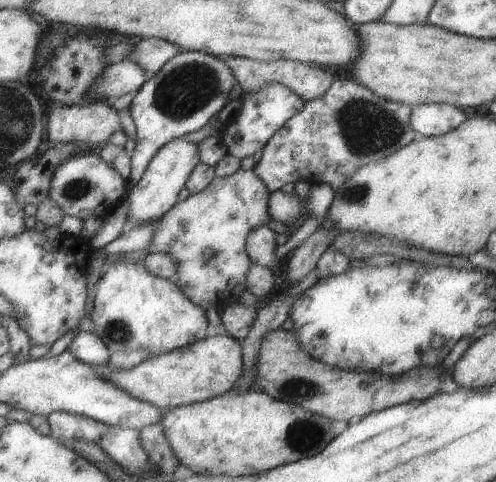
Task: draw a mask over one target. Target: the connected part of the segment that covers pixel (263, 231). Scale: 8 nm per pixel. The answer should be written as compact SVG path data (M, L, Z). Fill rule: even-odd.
M268 225L257 227L249 232L246 238L245 250L252 263L272 268L280 260L276 257L276 234Z

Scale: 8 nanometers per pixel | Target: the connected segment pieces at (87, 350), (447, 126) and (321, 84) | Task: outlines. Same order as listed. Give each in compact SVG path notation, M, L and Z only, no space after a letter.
M80 331L68 349L77 360L92 366L104 366L112 356L110 350L94 332Z
M425 103L412 107L410 127L418 137L447 134L462 125L470 112L447 103Z
M229 55L220 56L218 58L221 58L226 66L228 66L234 79L242 87L244 94L258 91L263 86L263 83L276 82L286 86L297 96L300 96L305 102L308 102L324 95L335 82L335 79L328 70L322 70L319 65L312 63L302 63L292 59L262 62L245 57L232 57Z

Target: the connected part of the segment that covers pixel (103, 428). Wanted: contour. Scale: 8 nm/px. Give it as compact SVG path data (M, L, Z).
M67 411L52 412L47 420L51 427L50 436L60 442L84 439L96 443L104 434L108 433L110 428L110 426L92 418Z

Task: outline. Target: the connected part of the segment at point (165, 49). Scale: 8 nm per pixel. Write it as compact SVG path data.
M148 37L142 39L127 56L136 62L144 71L148 70L150 75L158 73L169 59L184 51L179 45L169 41Z

